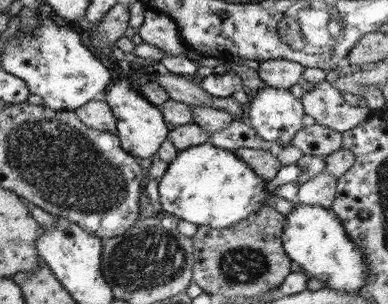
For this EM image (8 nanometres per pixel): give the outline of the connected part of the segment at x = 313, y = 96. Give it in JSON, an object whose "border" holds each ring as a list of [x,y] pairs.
{"border":[[[325,81],[314,83],[313,89],[304,92],[299,100],[303,113],[310,115],[314,124],[337,132],[354,128],[372,112],[362,104],[359,108],[350,107],[340,92]]]}

